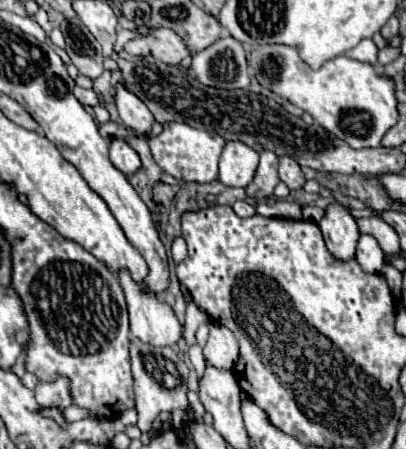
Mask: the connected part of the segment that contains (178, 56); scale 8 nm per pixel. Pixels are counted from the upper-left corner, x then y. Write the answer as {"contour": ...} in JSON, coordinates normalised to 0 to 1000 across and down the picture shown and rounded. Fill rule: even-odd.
{"contour":[[[406,60],[382,65],[377,73],[367,73],[367,82],[318,91],[308,100],[308,114],[323,122],[342,122],[342,127],[357,127],[362,118],[372,118],[387,136],[411,140],[411,145],[436,145],[461,122],[470,122],[470,109],[456,100],[456,91],[446,91],[436,73]]]}

